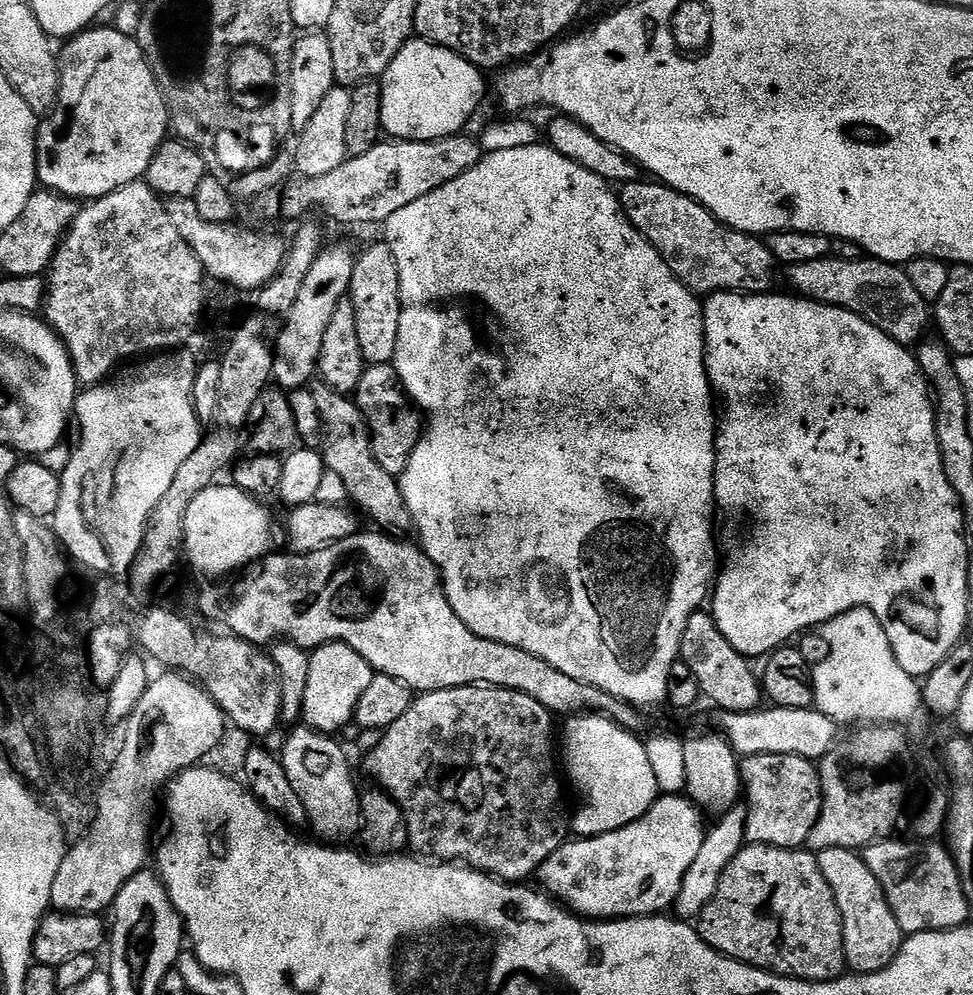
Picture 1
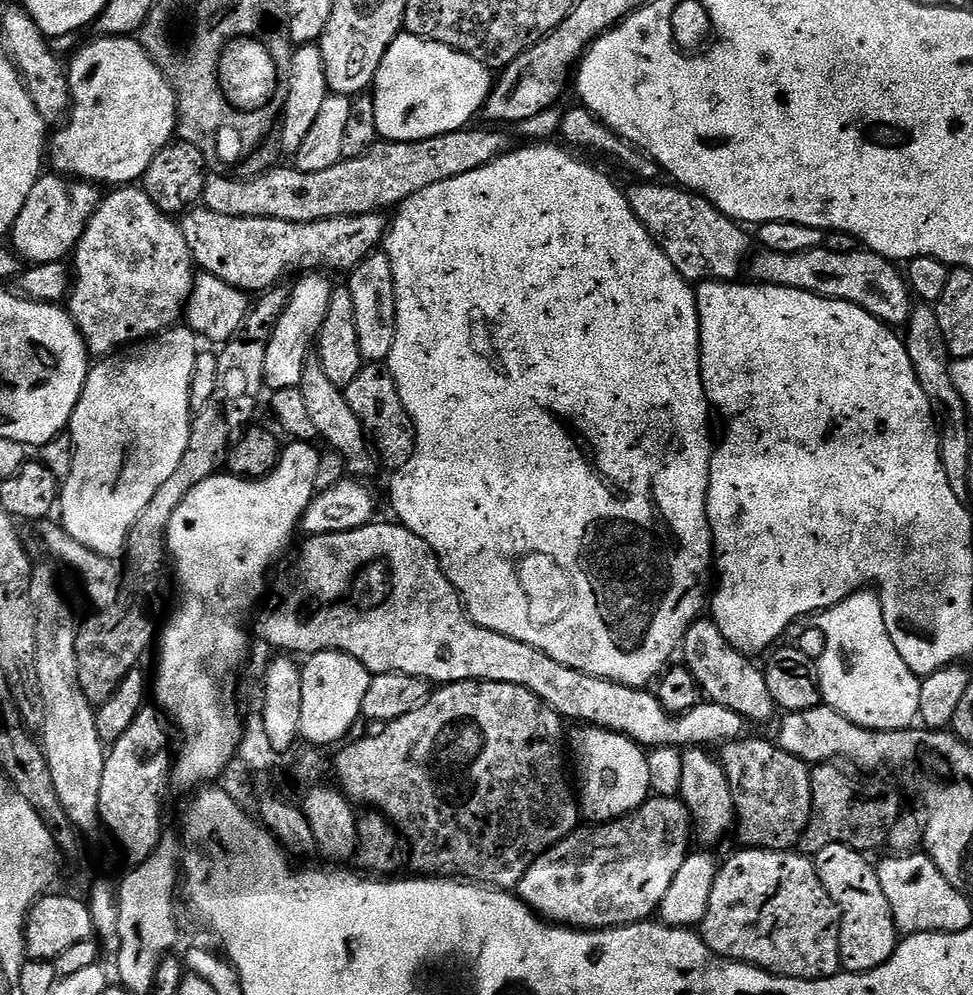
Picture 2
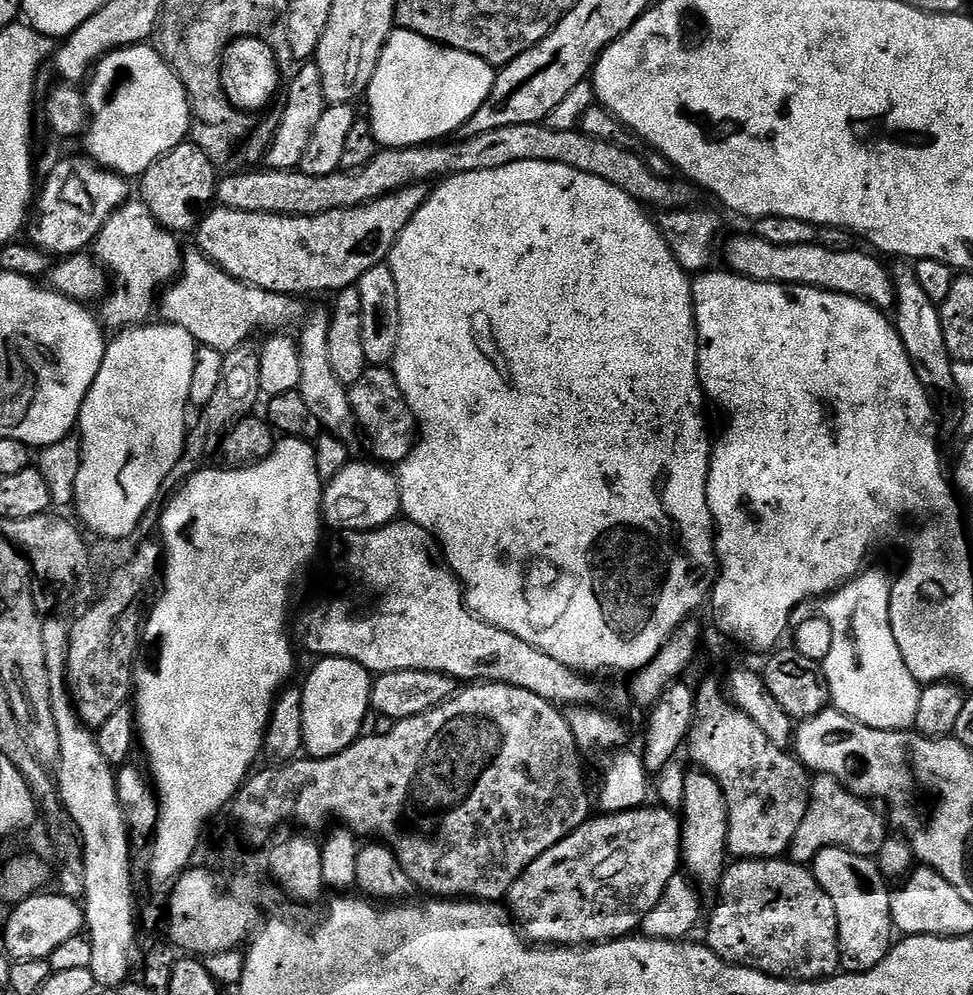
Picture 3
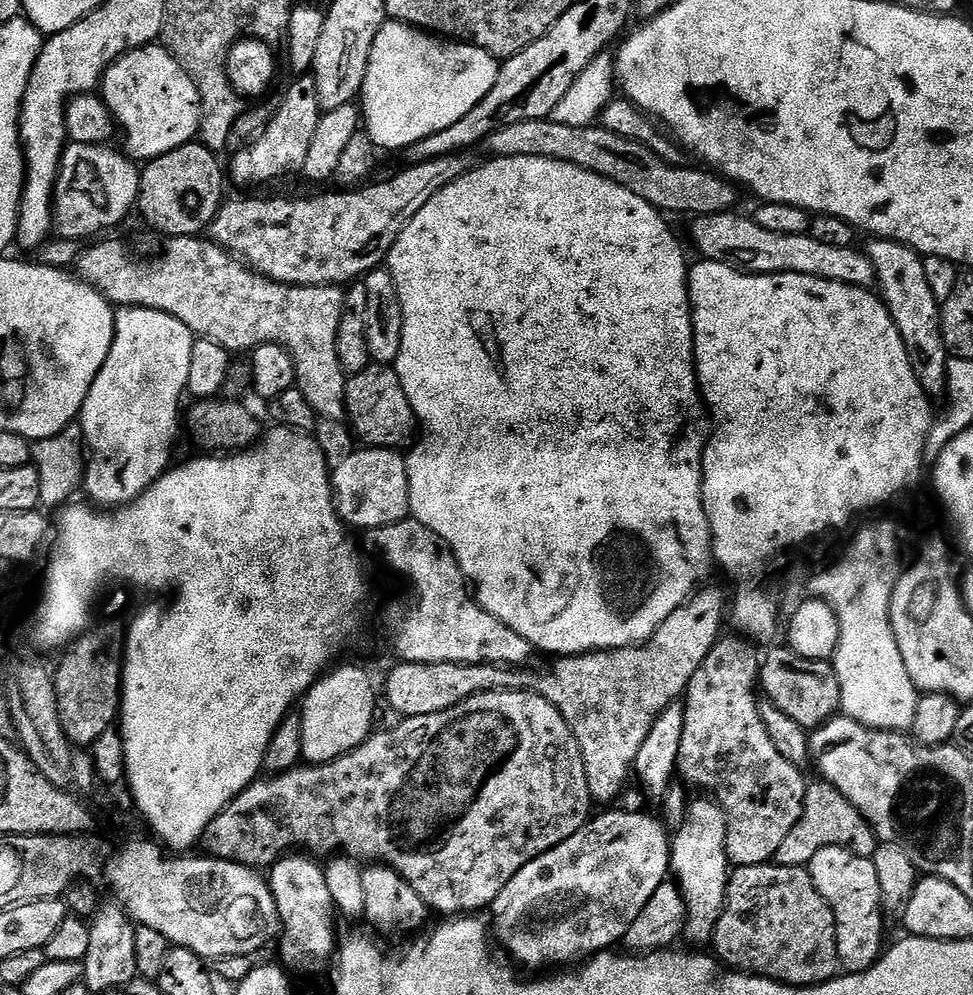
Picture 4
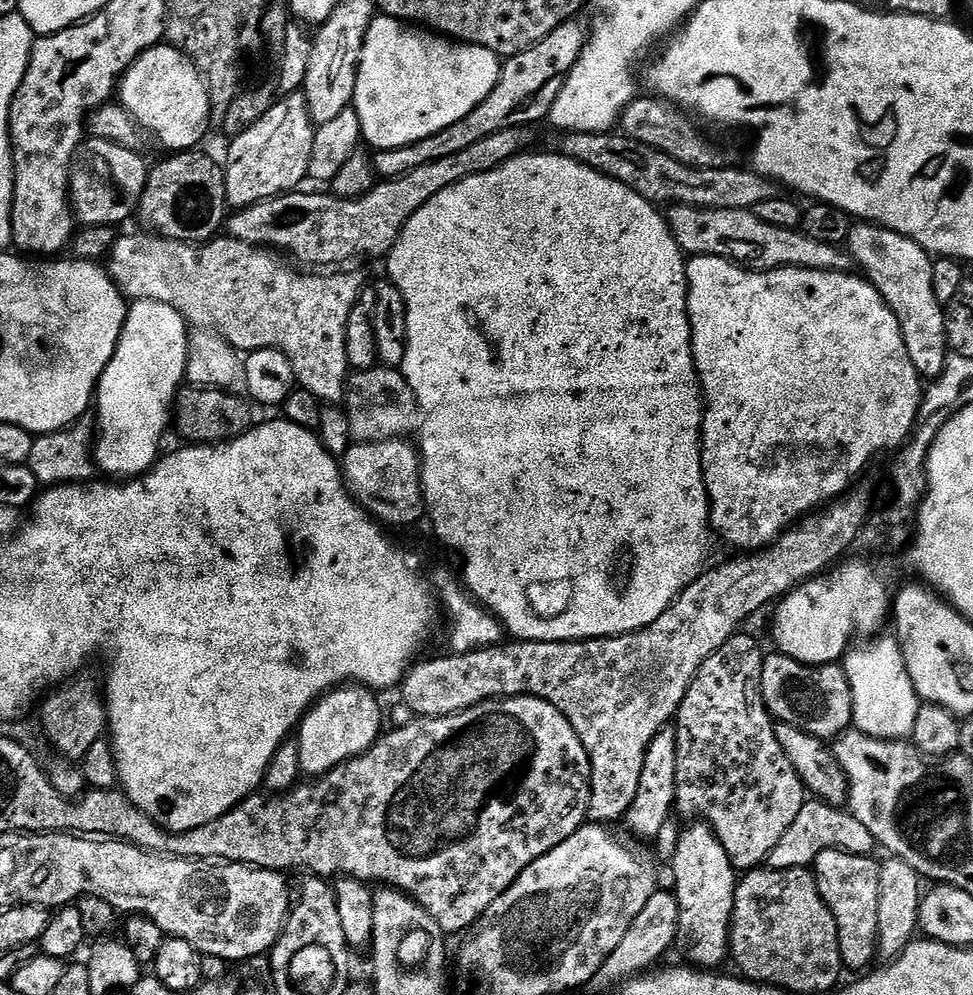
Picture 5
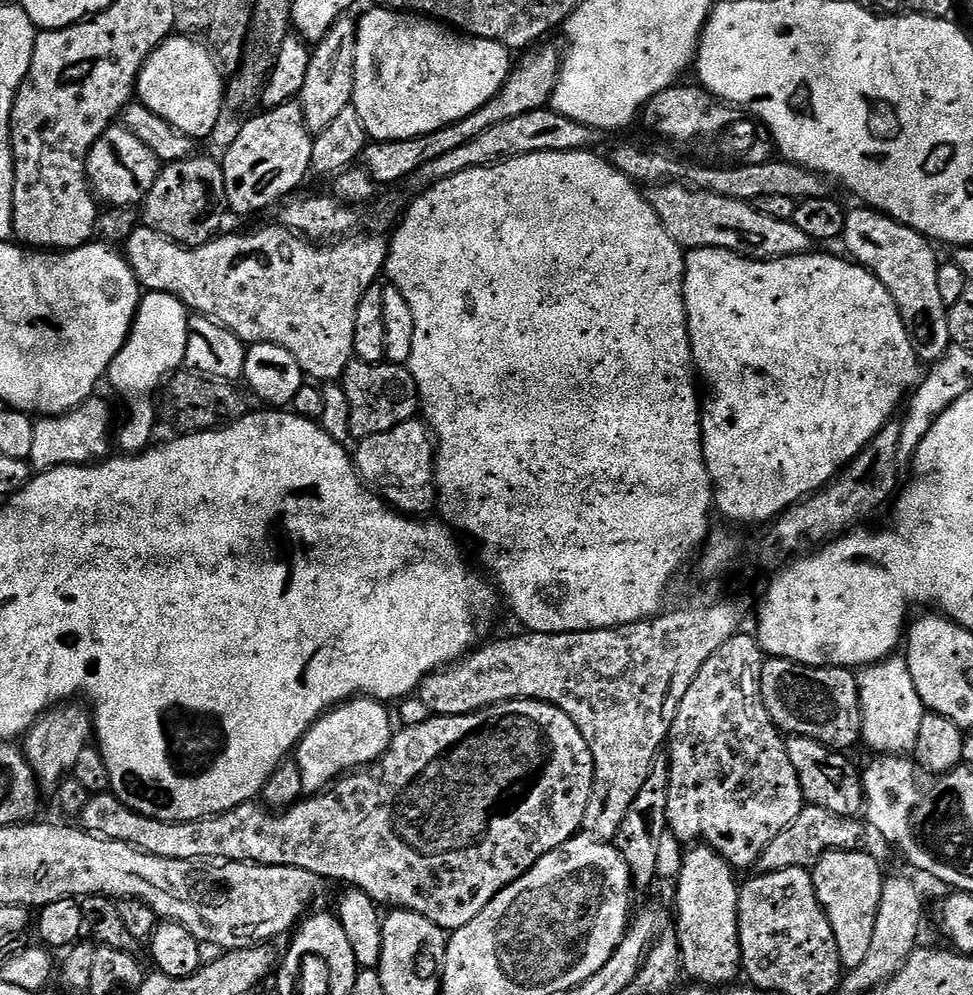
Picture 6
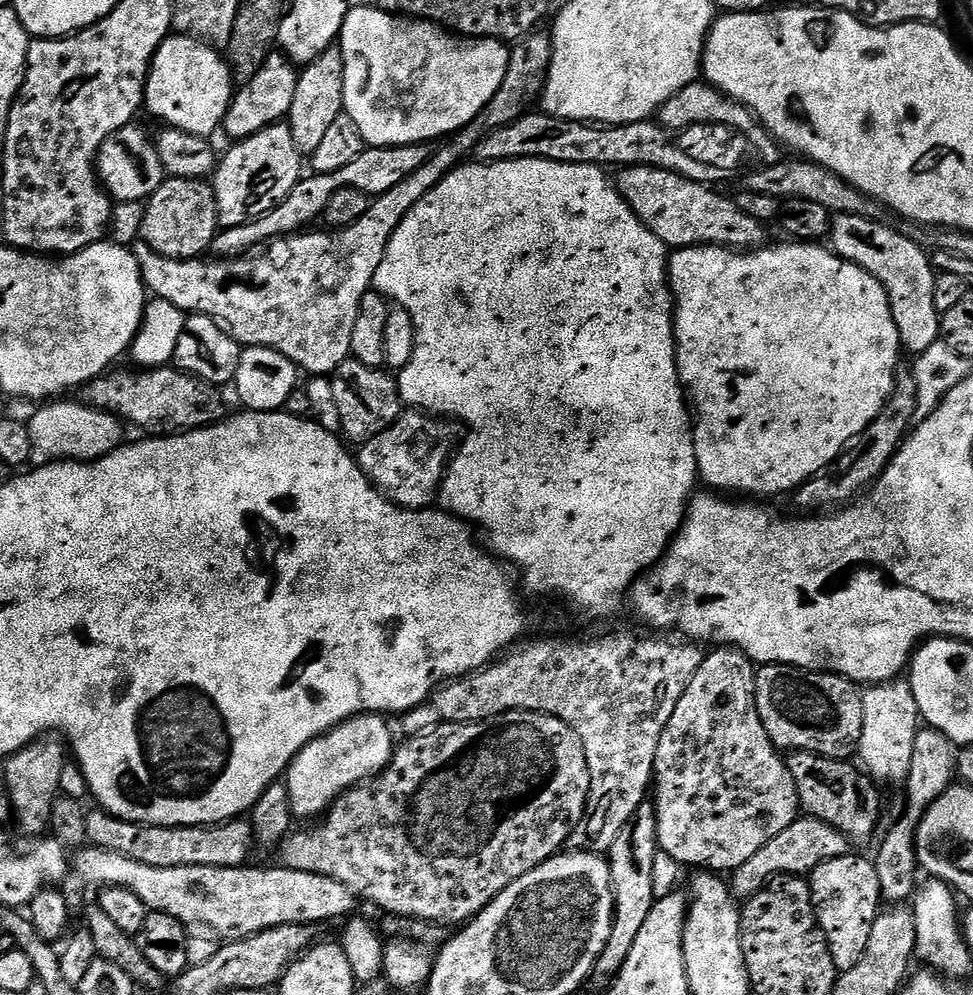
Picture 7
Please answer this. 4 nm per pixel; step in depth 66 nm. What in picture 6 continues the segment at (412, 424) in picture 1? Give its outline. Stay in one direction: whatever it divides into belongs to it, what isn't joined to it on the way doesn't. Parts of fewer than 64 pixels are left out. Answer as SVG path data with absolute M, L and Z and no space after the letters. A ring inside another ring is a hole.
M353 362L348 365L342 377L343 396L350 412L350 430L352 440L359 442L374 434L386 434L402 422L413 419L412 404L400 385L400 380L387 363L361 364Z

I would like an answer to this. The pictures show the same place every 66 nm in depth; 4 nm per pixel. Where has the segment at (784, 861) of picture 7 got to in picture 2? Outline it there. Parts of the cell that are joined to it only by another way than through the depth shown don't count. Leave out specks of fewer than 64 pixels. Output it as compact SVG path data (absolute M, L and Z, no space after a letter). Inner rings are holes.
M836 762L817 764L812 773L812 813L810 822L802 834L799 851L815 858L818 850L826 850L831 844L850 846L856 852L872 854L875 848L883 849L888 835L902 815L900 800L892 792L879 792L852 776L847 776Z

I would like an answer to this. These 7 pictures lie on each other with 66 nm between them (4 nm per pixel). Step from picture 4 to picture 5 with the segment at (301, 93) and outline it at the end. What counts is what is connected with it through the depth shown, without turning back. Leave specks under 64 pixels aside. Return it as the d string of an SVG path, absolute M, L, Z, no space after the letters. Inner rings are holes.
M303 91L289 92L281 95L277 103L273 104L250 130L231 137L228 148L228 164L224 168L223 189L227 203L233 209L251 208L263 200L273 200L276 196L283 196L301 187L300 183L308 180L308 167L310 166L310 150L314 150L314 134L316 128L310 118L308 103Z

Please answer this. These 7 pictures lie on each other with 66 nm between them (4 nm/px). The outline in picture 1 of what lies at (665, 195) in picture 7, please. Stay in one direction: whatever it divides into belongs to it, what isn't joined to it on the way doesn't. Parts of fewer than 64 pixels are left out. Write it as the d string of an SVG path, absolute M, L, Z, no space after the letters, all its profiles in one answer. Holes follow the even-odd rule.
M833 254L826 258L818 258L818 262L791 265L787 272L789 282L797 288L793 289L801 297L816 300L819 304L829 304L850 310L854 314L866 318L866 322L878 326L878 330L882 330L899 344L905 346L919 345L925 339L926 333L924 331L930 328L930 305L922 298L922 294L918 294L918 290L914 290L907 271L899 264L887 264L885 260L875 258L846 262Z

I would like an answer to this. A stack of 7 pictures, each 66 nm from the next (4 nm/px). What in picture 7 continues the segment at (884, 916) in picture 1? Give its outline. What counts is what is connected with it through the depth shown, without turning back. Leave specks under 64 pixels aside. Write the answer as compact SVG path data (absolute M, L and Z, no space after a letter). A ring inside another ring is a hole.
M849 854L842 858L830 858L830 862L822 862L810 873L812 886L812 901L816 907L816 917L820 923L820 929L824 932L826 942L830 946L830 954L834 958L834 966L837 973L846 970L854 970L862 954L866 950L866 941L870 938L870 929L874 926L876 915L882 911L880 898L880 883L878 882L878 870L871 859L864 856Z

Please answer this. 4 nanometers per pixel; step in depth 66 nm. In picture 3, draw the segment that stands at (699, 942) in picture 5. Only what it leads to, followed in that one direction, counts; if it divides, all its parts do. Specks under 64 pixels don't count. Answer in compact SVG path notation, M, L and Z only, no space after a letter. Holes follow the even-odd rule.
M686 771L686 798L680 822L680 854L687 875L701 889L715 889L724 877L728 850L728 807L722 786L708 772Z

